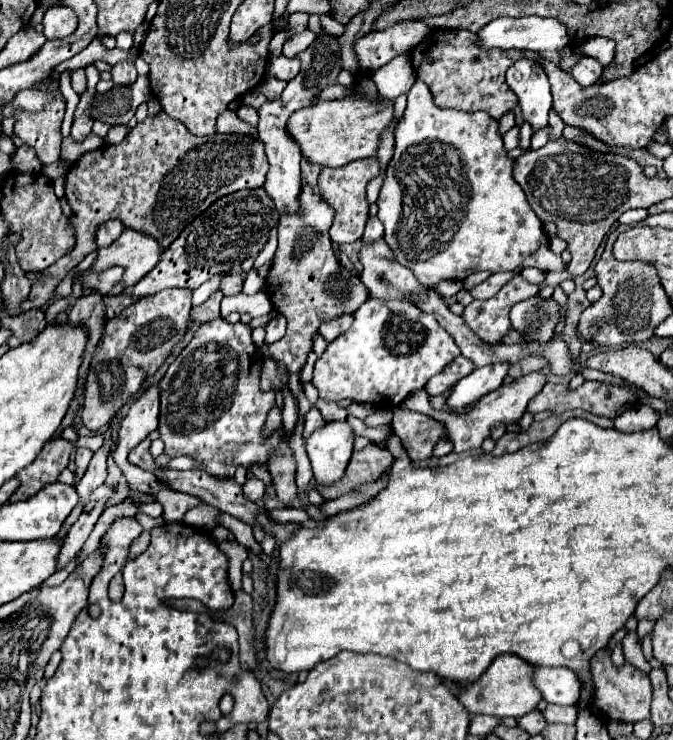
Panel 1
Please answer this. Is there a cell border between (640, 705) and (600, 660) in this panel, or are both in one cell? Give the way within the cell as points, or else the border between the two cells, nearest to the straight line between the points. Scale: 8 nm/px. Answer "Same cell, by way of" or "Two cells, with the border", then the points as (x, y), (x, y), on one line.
Same cell, by way of (639, 706)

